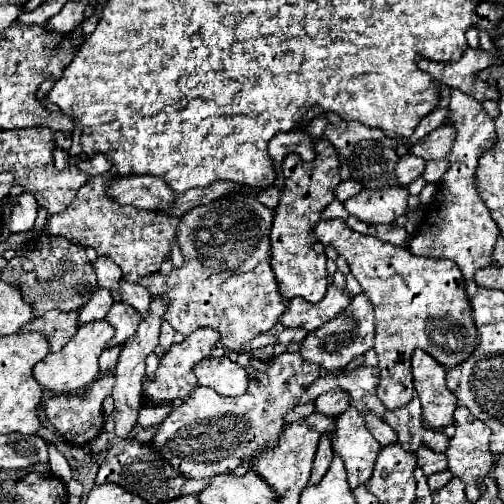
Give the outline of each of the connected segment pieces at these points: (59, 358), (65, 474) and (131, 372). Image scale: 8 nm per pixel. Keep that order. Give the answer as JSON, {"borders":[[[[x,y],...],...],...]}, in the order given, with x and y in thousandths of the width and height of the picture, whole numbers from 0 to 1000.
{"borders":[[[[208,635],[200,639],[177,639],[165,643],[153,663],[145,667],[145,675],[113,702],[93,702],[77,722],[69,722],[65,742],[73,750],[73,758],[89,770],[101,774],[109,782],[125,782],[125,778],[149,778],[149,774],[165,774],[173,770],[181,758],[188,758],[192,742],[196,742],[196,706],[204,698],[204,690],[216,687],[220,667],[228,663],[228,655],[220,651],[220,643],[212,643]]],[[[95,881],[97,921],[103,942],[119,948],[129,958],[137,956],[143,944],[143,929],[131,909],[113,893],[105,881]]],[[[304,591],[296,619],[288,627],[288,635],[276,643],[272,659],[248,679],[232,730],[228,730],[228,766],[224,766],[224,794],[228,794],[228,865],[248,869],[264,857],[264,849],[272,845],[272,825],[276,825],[276,810],[284,798],[284,782],[280,782],[280,750],[288,742],[288,710],[308,694],[308,687],[315,683],[315,651],[323,639],[323,623],[331,615],[331,595],[323,591]]]]}

